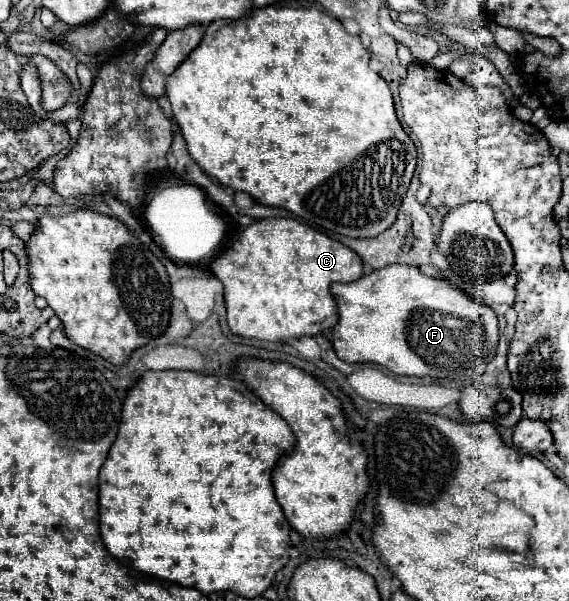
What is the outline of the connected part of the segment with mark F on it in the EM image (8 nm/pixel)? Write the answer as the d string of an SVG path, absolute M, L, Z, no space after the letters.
M393 264L363 274L361 280L349 284L331 284L331 296L339 312L339 320L331 330L331 344L335 354L345 362L373 362L399 376L429 376L467 384L477 380L495 356L499 336L493 310L453 288L447 280L421 274L415 266Z

